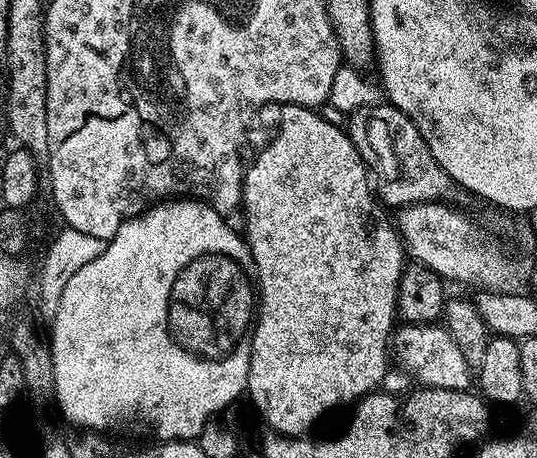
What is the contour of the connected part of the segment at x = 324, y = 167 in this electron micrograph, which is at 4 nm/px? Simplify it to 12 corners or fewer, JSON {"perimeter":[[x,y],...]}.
{"perimeter":[[308,106],[241,183],[247,398],[305,436],[391,366],[396,225]]}

